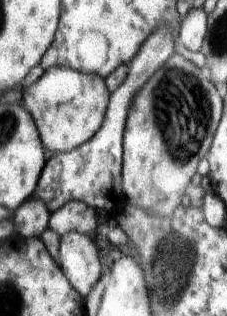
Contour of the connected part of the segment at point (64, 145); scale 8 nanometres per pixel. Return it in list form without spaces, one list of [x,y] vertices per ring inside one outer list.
[[[55,66],[22,91],[22,106],[31,114],[43,147],[53,153],[77,149],[89,141],[103,123],[110,91],[100,75]]]

